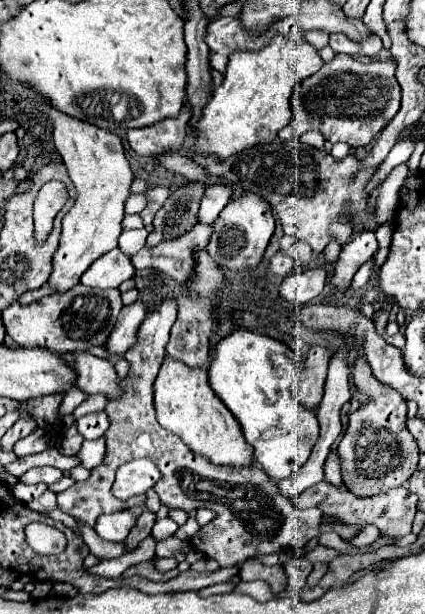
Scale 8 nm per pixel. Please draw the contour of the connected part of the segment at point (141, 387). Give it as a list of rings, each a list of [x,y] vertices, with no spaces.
[[[165,299],[147,315],[139,327],[137,343],[125,353],[125,359],[131,363],[131,371],[123,379],[125,393],[117,401],[109,401],[105,407],[111,421],[105,433],[105,459],[99,467],[91,469],[89,479],[77,481],[63,493],[57,493],[57,507],[91,527],[103,513],[139,507],[139,499],[131,499],[129,503],[115,499],[111,495],[111,487],[115,481],[115,472],[123,463],[137,457],[147,457],[153,459],[163,475],[163,479],[155,483],[155,493],[159,495],[161,503],[179,507],[183,511],[207,507],[217,513],[211,523],[193,535],[191,545],[205,557],[215,559],[221,567],[243,563],[253,555],[267,555],[287,547],[305,547],[313,537],[319,535],[317,527],[323,513],[317,507],[297,509],[291,505],[291,497],[285,497],[279,491],[277,483],[267,477],[257,465],[235,469],[207,463],[205,457],[191,453],[177,435],[159,425],[153,405],[153,381],[157,379],[157,373],[165,359],[165,347],[175,319],[177,303],[173,299]]]

